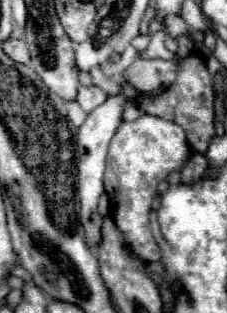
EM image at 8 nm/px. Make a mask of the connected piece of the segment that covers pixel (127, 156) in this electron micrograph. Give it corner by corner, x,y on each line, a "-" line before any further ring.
142,114
134,122
122,122
110,142
104,186
110,188
110,196
114,200
112,218
116,226
124,232
134,254
146,262
146,268
154,278
160,278
164,266
162,266
162,252
150,232
148,212
156,196
158,184
172,170
180,170
188,156
190,146
186,142
182,126
150,114

